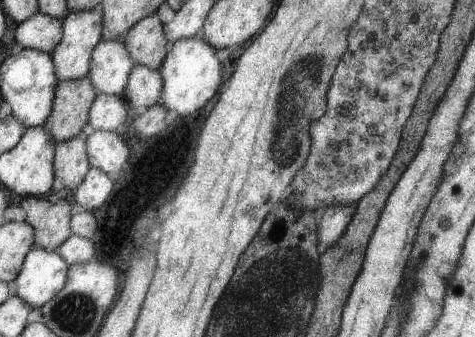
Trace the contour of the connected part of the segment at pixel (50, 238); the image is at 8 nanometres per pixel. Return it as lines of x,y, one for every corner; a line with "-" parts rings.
25,197
20,203
26,211
25,221
35,229
35,246
57,250
73,233
72,213
67,200
50,203
40,197

